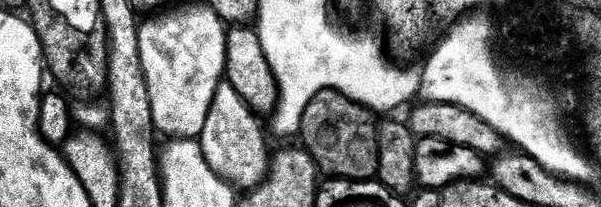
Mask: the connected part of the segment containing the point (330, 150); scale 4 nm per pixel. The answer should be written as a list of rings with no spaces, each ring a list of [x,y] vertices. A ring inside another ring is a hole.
[[[321,92],[317,95],[316,98],[313,99],[312,102],[310,102],[309,106],[306,107],[305,113],[302,115],[302,121],[301,121],[301,129],[299,132],[299,139],[301,139],[302,143],[300,144],[303,146],[304,152],[308,154],[310,158],[315,162],[316,168],[320,170],[322,174],[327,174],[330,178],[333,179],[361,179],[366,176],[365,172],[372,170],[374,166],[376,166],[378,162],[378,152],[379,152],[379,125],[378,122],[373,122],[374,114],[370,112],[370,110],[366,108],[361,108],[361,106],[357,105],[356,102],[350,101],[348,98],[346,98],[343,94],[337,93],[337,92]]]

